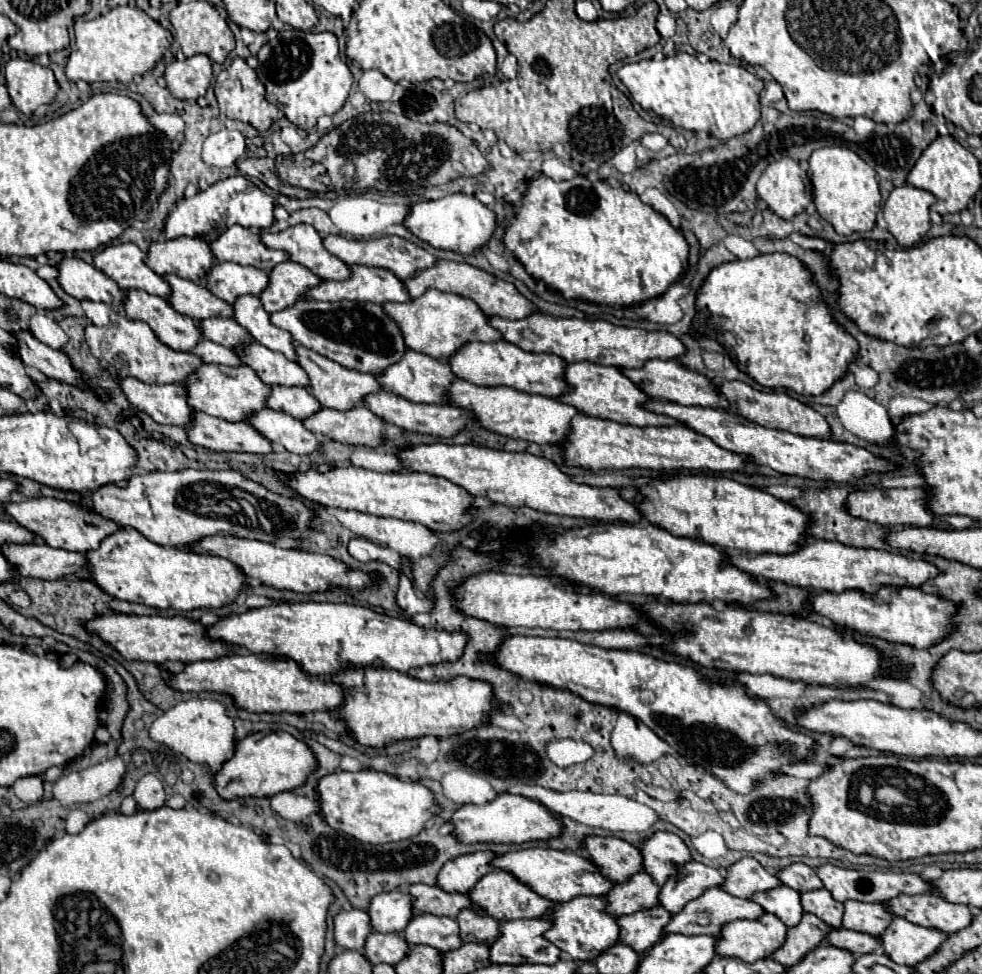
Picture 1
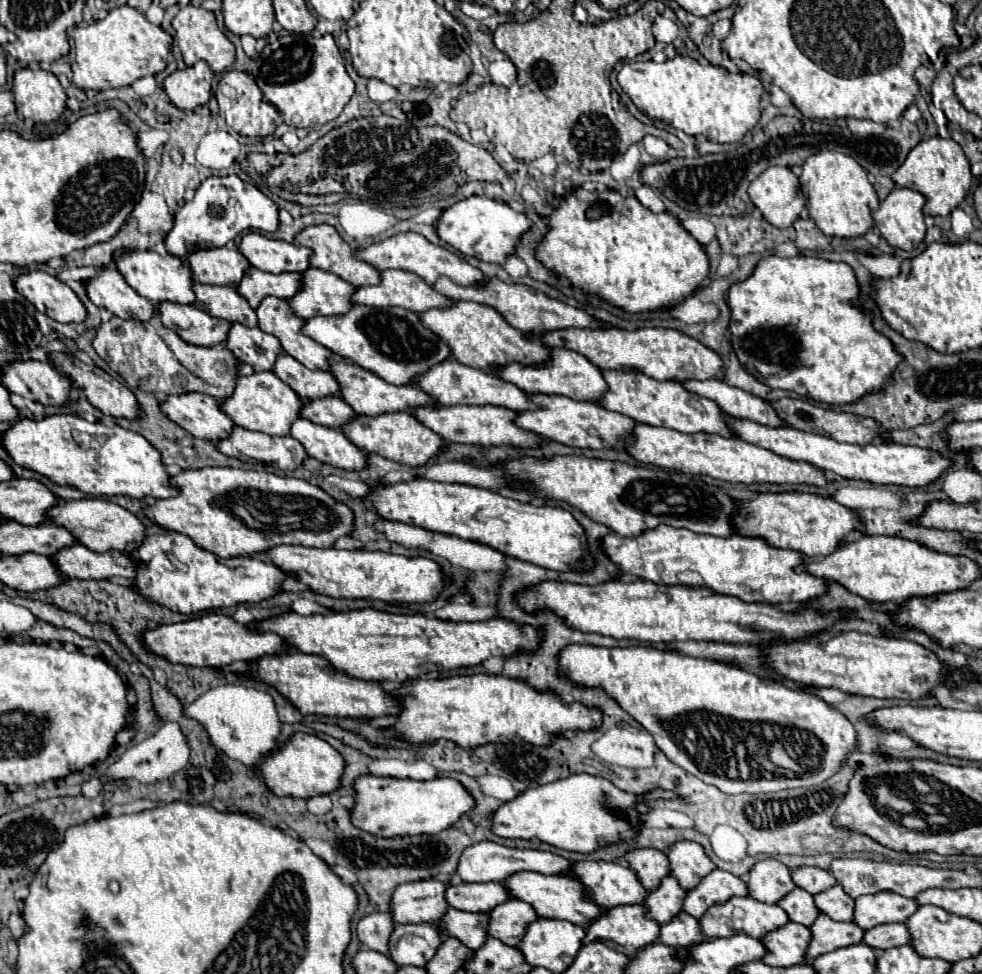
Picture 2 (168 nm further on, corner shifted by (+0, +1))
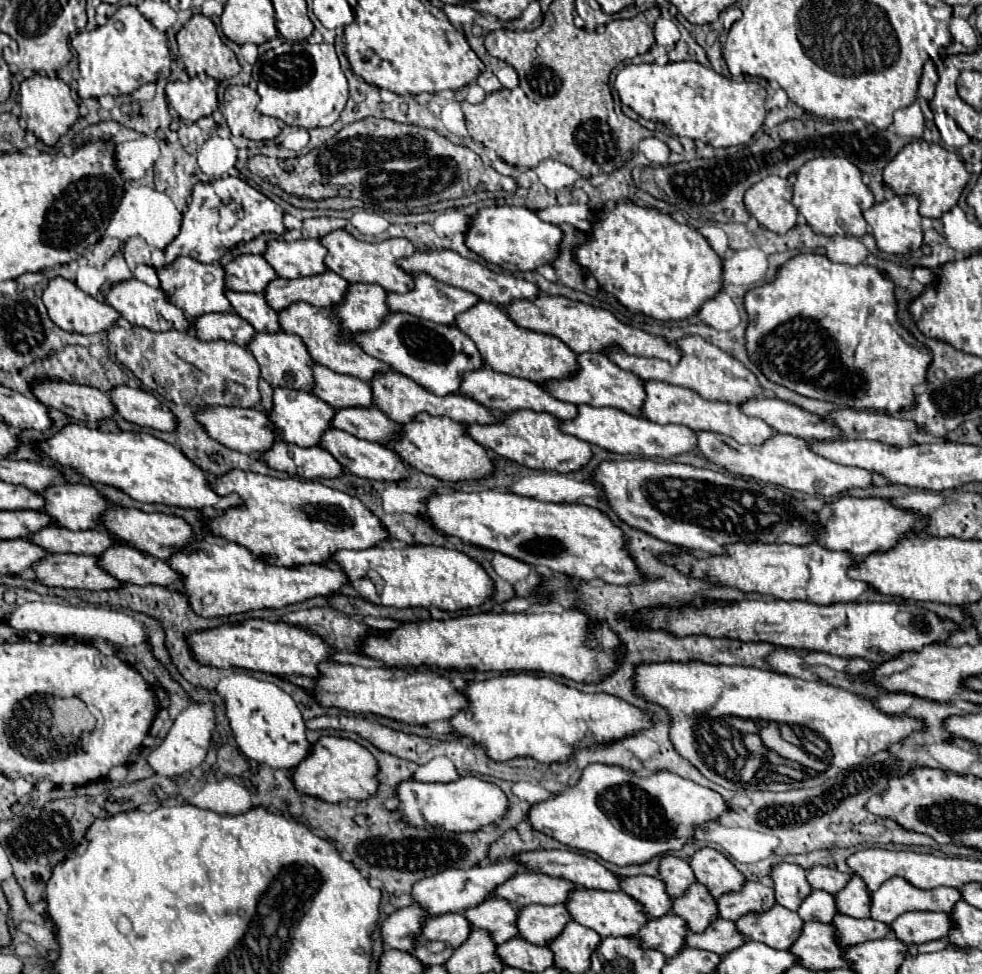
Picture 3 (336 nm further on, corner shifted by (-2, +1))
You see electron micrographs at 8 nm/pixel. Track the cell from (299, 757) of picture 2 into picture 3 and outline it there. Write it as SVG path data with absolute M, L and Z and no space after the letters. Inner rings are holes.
M322 736L316 744L312 744L308 756L292 770L290 778L294 782L294 788L304 796L314 796L326 802L366 800L376 792L376 770L376 760L360 744L346 738Z

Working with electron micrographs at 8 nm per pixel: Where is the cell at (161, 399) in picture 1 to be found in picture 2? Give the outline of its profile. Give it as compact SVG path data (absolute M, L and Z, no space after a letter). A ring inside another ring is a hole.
M190 392L186 396L168 396L168 400L160 406L162 412L170 416L170 420L182 424L182 428L192 432L196 438L218 442L228 438L232 434L232 428L236 426L232 418L220 408L218 400L200 392Z

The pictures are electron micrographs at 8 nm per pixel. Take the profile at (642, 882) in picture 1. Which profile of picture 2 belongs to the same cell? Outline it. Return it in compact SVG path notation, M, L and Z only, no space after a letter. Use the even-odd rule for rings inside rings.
M668 876L662 880L662 888L650 892L646 898L646 908L650 908L650 916L658 920L658 924L670 922L674 916L678 916L682 910L682 902L686 898L686 890L680 888L678 880Z

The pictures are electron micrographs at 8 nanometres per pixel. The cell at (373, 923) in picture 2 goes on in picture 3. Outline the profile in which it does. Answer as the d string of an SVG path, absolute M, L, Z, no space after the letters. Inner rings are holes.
M408 906L408 908L396 910L380 926L380 936L382 936L384 944L390 948L396 948L396 950L410 952L424 918L426 918L426 912L418 906Z

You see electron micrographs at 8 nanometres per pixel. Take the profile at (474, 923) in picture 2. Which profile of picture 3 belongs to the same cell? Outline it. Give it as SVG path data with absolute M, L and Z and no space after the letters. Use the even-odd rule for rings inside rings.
M488 898L484 900L484 904L478 904L476 908L468 908L464 912L472 928L486 930L492 936L494 944L502 944L518 934L516 914L518 910L500 898Z

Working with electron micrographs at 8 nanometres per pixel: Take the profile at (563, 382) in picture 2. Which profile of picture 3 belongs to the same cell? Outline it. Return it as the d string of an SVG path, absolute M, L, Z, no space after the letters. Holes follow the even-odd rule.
M582 352L576 356L576 364L578 364L578 370L572 372L572 376L560 378L560 380L546 380L546 382L540 382L540 386L548 388L548 392L552 392L552 396L556 396L558 400L564 400L576 406L578 404L612 406L632 416L640 416L640 408L644 402L644 380L636 378L626 370L620 370L602 352Z

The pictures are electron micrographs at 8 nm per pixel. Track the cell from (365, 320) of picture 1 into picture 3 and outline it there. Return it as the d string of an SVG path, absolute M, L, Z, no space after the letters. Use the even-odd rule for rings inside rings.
M390 312L384 316L378 328L348 336L352 336L352 340L356 340L356 344L360 344L360 348L364 348L366 354L382 360L394 372L408 376L410 380L438 396L454 394L466 370L476 370L484 366L474 342L456 326L436 324L430 320L416 318L412 314Z

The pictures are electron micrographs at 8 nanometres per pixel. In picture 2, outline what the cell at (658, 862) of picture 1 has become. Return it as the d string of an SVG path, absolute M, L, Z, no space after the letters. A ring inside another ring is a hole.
M676 842L666 852L670 856L672 876L682 884L686 890L694 890L704 876L716 870L716 864L706 856L704 848L696 842Z

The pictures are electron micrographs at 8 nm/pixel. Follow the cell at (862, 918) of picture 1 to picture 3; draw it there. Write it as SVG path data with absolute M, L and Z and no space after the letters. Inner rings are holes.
M892 878L872 892L870 918L890 924L904 912L950 912L958 900L960 890L956 888L918 890L904 878Z

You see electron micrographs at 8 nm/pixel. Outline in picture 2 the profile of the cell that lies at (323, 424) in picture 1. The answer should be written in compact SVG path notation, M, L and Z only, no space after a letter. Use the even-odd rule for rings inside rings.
M410 412L382 414L374 418L360 416L358 420L354 420L354 424L350 424L350 428L342 428L342 432L346 432L346 436L350 436L350 440L358 444L358 448L362 448L364 452L380 454L388 460L394 460L406 466L424 466L430 458L438 456L440 450L444 450L446 446L446 442L436 432L432 432L428 426L418 422L416 416Z

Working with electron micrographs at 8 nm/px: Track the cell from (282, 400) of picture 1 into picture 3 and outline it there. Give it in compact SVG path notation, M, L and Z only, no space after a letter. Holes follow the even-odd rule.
M376 406L372 408L338 408L332 416L332 428L344 430L356 438L386 444L402 430L402 424L388 420Z

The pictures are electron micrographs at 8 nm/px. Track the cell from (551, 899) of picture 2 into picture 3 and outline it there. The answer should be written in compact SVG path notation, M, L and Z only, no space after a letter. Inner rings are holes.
M576 888L576 892L572 892L572 900L568 900L566 908L568 908L568 914L572 916L572 920L576 920L578 924L582 924L586 928L596 930L602 938L634 936L648 918L642 912L642 906L636 900L632 900L630 896L626 896L624 892L600 892L600 890L592 890L592 888Z

